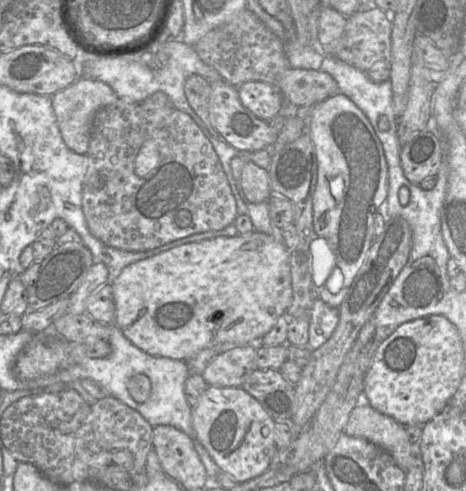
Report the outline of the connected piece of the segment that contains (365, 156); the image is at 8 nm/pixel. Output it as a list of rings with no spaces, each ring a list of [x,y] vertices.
[[[337,93],[324,101],[315,104],[309,114],[308,125],[310,128],[310,136],[312,143],[315,148],[316,159],[317,159],[317,171],[318,171],[318,178],[316,189],[313,195],[313,226],[314,230],[318,237],[324,238],[327,242],[329,247],[331,248],[332,252],[335,255],[336,259],[336,267],[338,267],[343,274],[343,285],[341,289],[337,293],[332,293],[328,290],[327,287],[321,286],[318,288],[318,297],[323,300],[326,304],[333,308],[339,308],[341,305],[345,295],[347,294],[354,278],[356,277],[359,269],[365,262],[370,247],[372,245],[372,232],[373,232],[373,223],[374,218],[377,213],[380,213],[385,207],[385,201],[388,195],[388,165],[386,162],[386,158],[384,155],[384,150],[382,147],[382,143],[377,137],[370,121],[366,117],[366,115],[345,95],[341,93]]]

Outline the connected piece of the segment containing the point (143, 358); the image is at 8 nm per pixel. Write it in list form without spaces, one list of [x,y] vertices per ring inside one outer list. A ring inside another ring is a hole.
[[[115,323],[108,325],[108,341],[111,345],[111,353],[108,357],[86,357],[79,363],[50,375],[55,375],[58,383],[76,381],[81,378],[93,379],[105,389],[108,395],[119,399],[140,413],[153,427],[170,425],[186,433],[192,440],[198,440],[192,424],[192,407],[188,404],[184,393],[185,381],[190,374],[186,360],[150,355],[127,339]],[[137,374],[145,374],[151,381],[151,393],[144,403],[136,402],[127,387],[129,379]]]

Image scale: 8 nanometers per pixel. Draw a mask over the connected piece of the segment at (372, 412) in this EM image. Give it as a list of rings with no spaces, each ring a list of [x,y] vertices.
[[[361,401],[351,411],[344,433],[366,439],[385,451],[406,472],[413,464],[416,445],[411,443],[404,425]]]

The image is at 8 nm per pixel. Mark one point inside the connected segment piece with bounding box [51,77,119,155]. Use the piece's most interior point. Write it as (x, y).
(74, 106)

